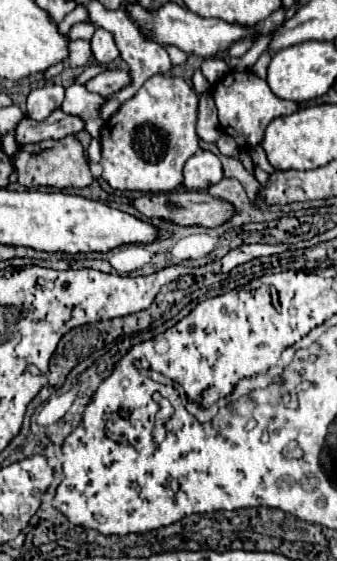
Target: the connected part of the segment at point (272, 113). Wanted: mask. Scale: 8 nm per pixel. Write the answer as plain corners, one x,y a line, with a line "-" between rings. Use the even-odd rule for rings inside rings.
229,71
219,83
213,85
211,95
215,99
217,111
219,111
219,123
221,129
231,135
241,149
251,149
257,143
261,143
265,127
275,119
283,115
291,115
299,109
297,103
279,99
267,85
267,81
259,79
253,71

